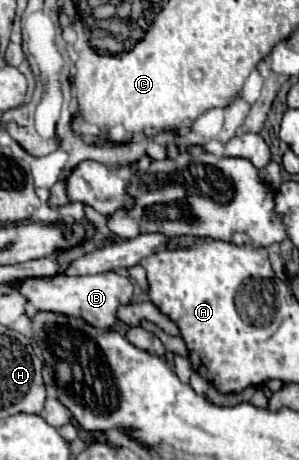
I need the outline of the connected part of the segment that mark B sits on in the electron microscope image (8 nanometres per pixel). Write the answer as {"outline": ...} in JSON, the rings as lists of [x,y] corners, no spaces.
{"outline":[[[100,273],[100,275],[84,275],[84,277],[70,277],[70,275],[56,275],[56,281],[40,281],[40,279],[16,279],[18,293],[24,293],[26,301],[36,307],[38,311],[56,311],[68,317],[84,317],[96,329],[112,329],[116,321],[118,305],[130,303],[132,297],[132,283],[128,277],[118,273]]]}

